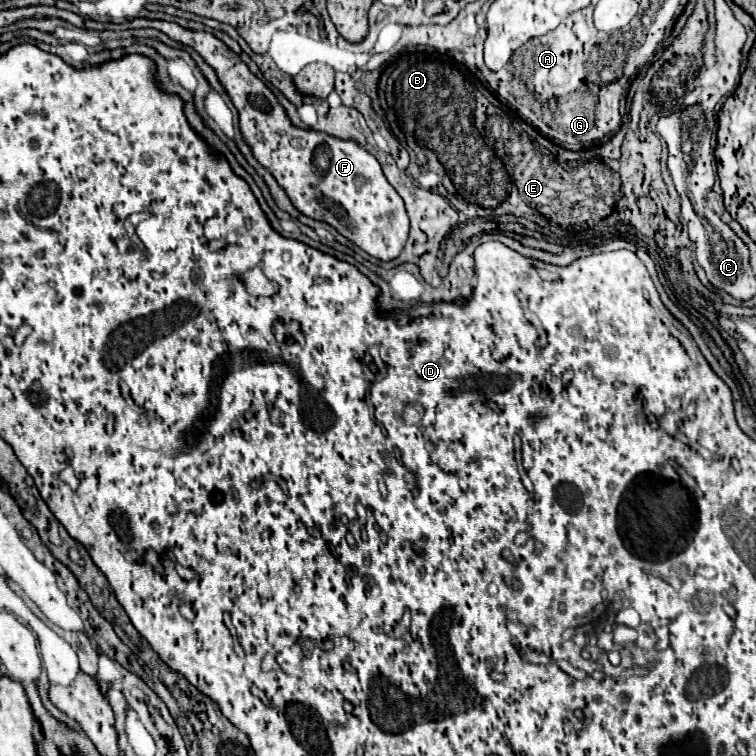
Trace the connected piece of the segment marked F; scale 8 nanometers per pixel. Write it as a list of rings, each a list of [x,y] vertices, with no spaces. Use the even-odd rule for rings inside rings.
[[[134,18],[120,24],[126,28],[156,28],[172,40],[192,46],[202,58],[216,68],[220,82],[240,114],[240,128],[244,140],[250,144],[256,160],[266,166],[278,184],[288,192],[292,204],[314,220],[328,222],[342,236],[352,240],[364,252],[378,260],[396,258],[408,236],[408,216],[402,198],[386,180],[378,160],[368,154],[352,138],[336,138],[318,130],[296,128],[282,108],[276,94],[256,78],[250,68],[232,52],[220,38],[202,30],[188,30],[176,22]]]

